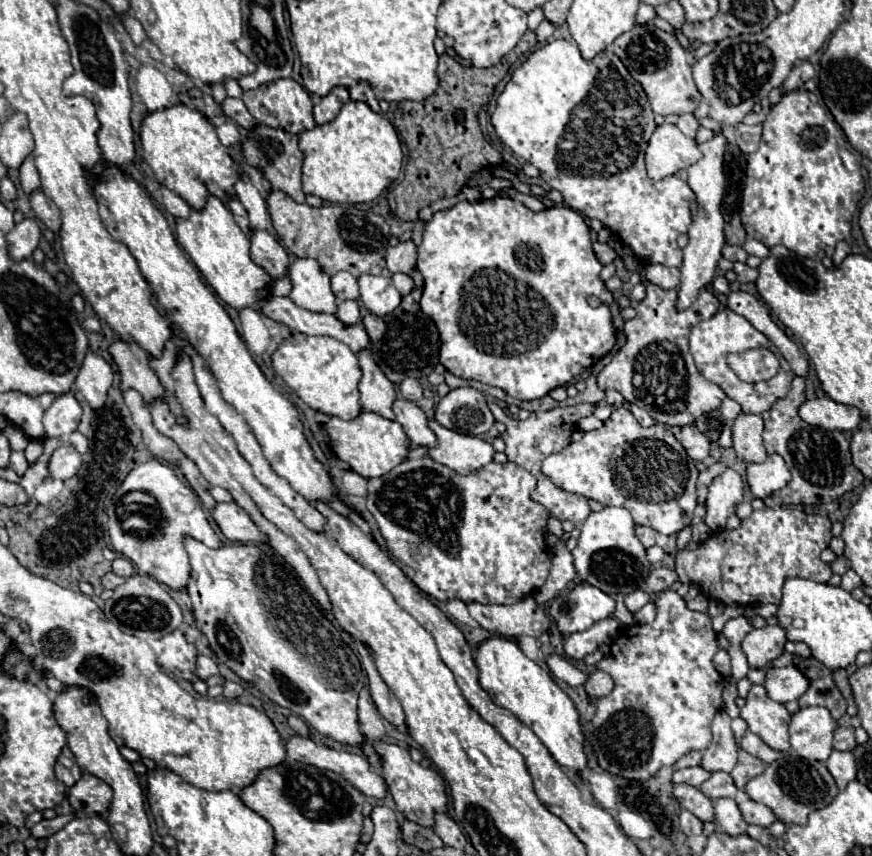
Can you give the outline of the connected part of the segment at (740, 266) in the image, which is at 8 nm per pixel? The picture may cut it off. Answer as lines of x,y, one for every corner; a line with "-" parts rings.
737,262
735,264
735,268
733,268
733,272
737,274
737,282
755,282
757,280
757,270
755,268
749,268
747,264
743,264
743,262

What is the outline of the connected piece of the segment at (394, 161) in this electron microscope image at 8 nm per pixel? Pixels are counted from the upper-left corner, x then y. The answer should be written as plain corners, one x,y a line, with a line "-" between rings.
347,102
335,120
315,126
313,130
305,130
299,134
299,148
305,156
303,162
303,192
305,194
315,194
325,202
331,204
359,204
359,202
371,202
375,200
401,172
401,162
403,162
403,152
401,152
401,142
397,136
397,130
393,124
373,112
365,102

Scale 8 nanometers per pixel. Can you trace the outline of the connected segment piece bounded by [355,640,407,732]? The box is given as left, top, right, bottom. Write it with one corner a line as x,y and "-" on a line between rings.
355,640
355,646
357,646
357,652
361,656
361,666
365,668
367,672
367,678
369,678
369,690
371,690
371,698
377,706
377,710
391,722
395,724
401,732
407,732
407,726
405,726
405,714
403,714
403,708
399,704
399,700
393,696
393,692
389,690
389,686
383,682
383,678
379,676
377,668
375,668
375,662
373,662
373,656
371,652
367,650
365,644
361,644
359,640

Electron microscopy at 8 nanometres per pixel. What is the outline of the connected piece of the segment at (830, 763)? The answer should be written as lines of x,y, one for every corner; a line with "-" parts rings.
833,750
829,760
825,762
827,770
831,772
831,776
835,778
835,784
839,790
843,790
847,786
847,782
855,780
855,758
851,752
841,752
841,750

